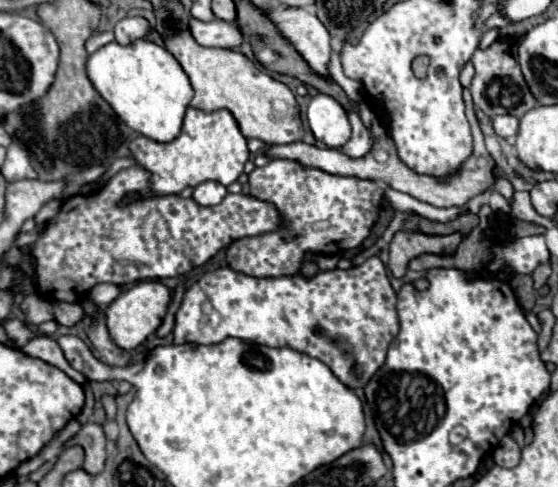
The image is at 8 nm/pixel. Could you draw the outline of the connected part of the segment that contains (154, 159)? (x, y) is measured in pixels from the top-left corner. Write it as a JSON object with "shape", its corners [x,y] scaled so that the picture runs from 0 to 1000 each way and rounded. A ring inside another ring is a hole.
{"shape":[[[344,218],[333,226],[326,271],[308,292],[280,292],[262,279],[244,279],[233,292],[233,308],[244,333],[272,357],[272,394],[283,402],[323,398],[333,382],[355,382],[369,370],[387,370],[409,382],[427,370],[448,324],[441,279],[430,271],[416,230],[362,230]]]}

